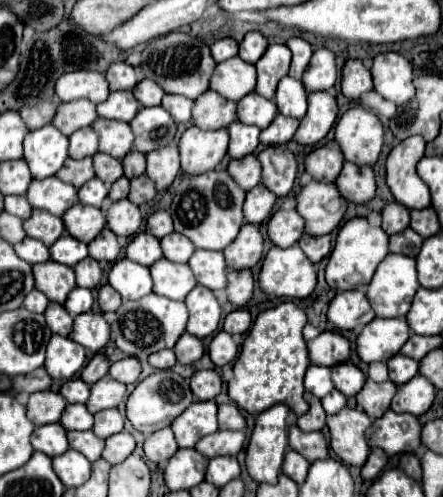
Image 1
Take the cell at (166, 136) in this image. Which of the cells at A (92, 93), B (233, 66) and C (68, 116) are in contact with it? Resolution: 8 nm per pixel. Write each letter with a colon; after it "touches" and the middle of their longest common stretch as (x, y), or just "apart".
A: apart
B: apart
C: apart

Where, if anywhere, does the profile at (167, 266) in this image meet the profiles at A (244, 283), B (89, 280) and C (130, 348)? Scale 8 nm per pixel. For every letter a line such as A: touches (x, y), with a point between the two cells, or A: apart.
A: apart
B: apart
C: touches (167, 297)

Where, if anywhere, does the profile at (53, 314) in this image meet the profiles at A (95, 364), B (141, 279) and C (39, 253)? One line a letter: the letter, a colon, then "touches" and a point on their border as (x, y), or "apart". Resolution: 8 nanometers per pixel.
A: apart
B: apart
C: apart

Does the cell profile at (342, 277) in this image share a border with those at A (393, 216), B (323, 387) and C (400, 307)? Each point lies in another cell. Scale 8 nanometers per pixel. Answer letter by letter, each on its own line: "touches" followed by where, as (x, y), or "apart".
A: touches (383, 229)
B: apart
C: touches (376, 269)

